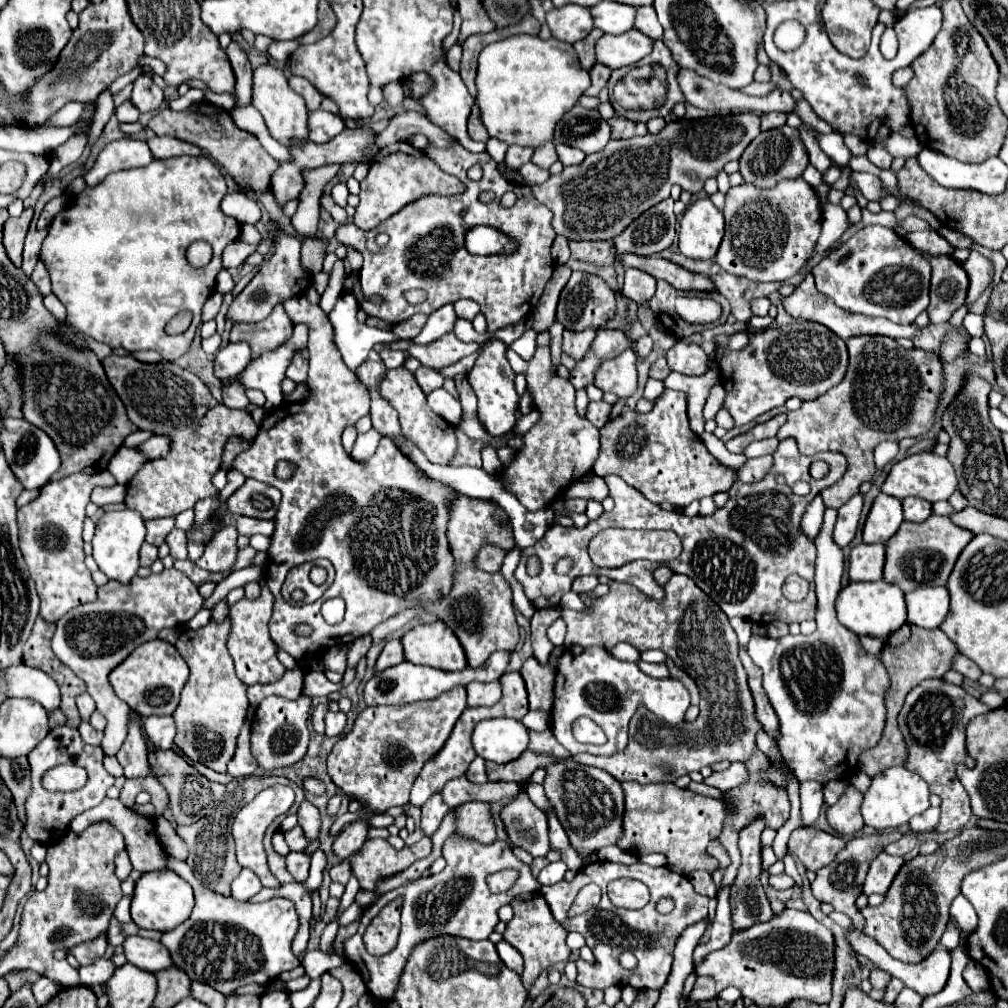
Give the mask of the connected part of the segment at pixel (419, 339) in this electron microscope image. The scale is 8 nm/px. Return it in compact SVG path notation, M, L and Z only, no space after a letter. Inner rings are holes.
M454 304L442 306L440 310L436 310L436 312L430 314L430 318L428 318L426 326L422 328L422 332L416 338L412 338L410 342L412 344L428 344L428 342L434 342L436 338L440 338L440 336L444 336L446 332L452 330L456 318L458 316L454 312Z

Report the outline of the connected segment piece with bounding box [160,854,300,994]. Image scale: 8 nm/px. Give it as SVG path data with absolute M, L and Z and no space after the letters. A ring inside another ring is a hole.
M166 854L166 868L190 882L196 898L192 916L178 928L164 932L160 938L160 942L168 948L172 962L182 968L190 980L204 982L224 994L230 994L234 988L246 984L268 984L284 970L292 970L300 964L290 950L290 942L298 926L292 902L286 898L272 898L260 904L236 902L230 896L226 898L202 886L192 868L172 854Z

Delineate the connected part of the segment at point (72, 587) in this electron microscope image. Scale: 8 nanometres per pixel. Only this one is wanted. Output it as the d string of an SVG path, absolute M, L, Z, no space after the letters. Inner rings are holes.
M108 470L98 474L72 474L58 482L48 482L34 502L18 508L20 550L28 564L30 576L36 582L36 590L40 596L40 616L46 622L56 624L66 612L98 598L98 586L94 584L90 570L84 564L84 508L90 502L90 492L94 486L114 484L116 480L112 478L112 474L108 474Z

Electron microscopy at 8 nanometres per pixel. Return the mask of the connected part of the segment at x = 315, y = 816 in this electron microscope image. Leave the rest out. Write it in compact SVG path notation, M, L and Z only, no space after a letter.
M302 802L300 810L298 810L298 824L304 830L304 836L314 842L320 838L320 828L322 828L322 816L318 812L316 806L312 806L310 802Z

